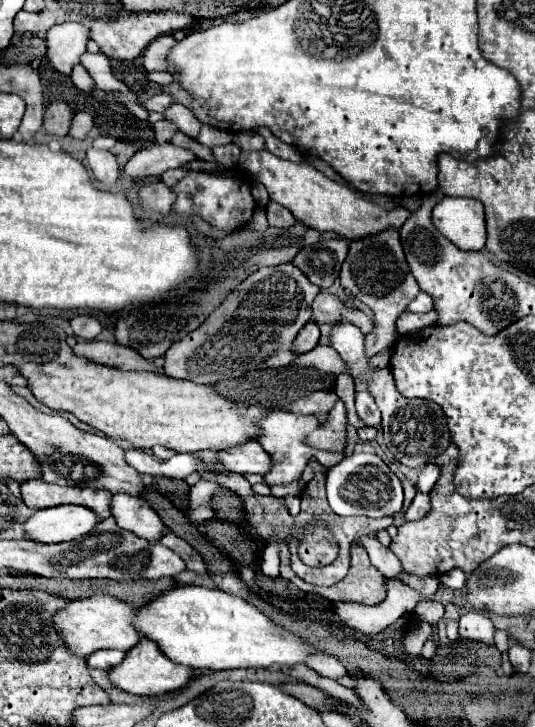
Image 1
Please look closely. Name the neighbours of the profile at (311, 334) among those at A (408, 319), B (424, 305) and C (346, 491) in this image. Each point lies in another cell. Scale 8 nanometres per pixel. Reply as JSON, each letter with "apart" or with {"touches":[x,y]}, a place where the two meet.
{"A":"apart","B":"apart","C":"apart"}

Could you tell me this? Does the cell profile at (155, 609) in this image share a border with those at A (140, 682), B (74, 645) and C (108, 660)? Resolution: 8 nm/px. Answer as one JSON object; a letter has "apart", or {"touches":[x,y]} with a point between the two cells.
{"A":{"touches":[167,657]},"B":{"touches":[134,625]},"C":"apart"}

